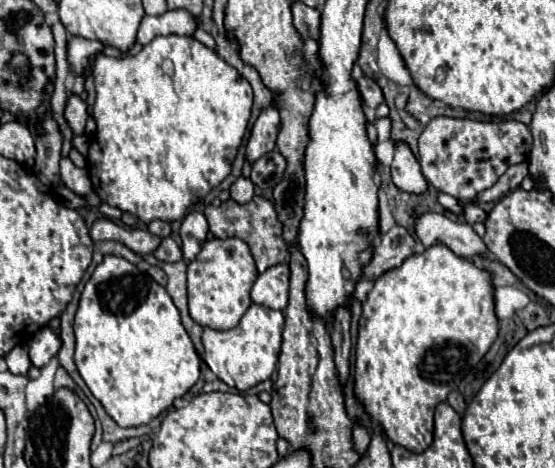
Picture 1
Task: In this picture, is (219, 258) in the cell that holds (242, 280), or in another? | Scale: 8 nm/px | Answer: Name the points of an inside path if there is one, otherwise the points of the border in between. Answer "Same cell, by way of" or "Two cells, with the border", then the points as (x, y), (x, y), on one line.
Same cell, by way of (238, 270)

